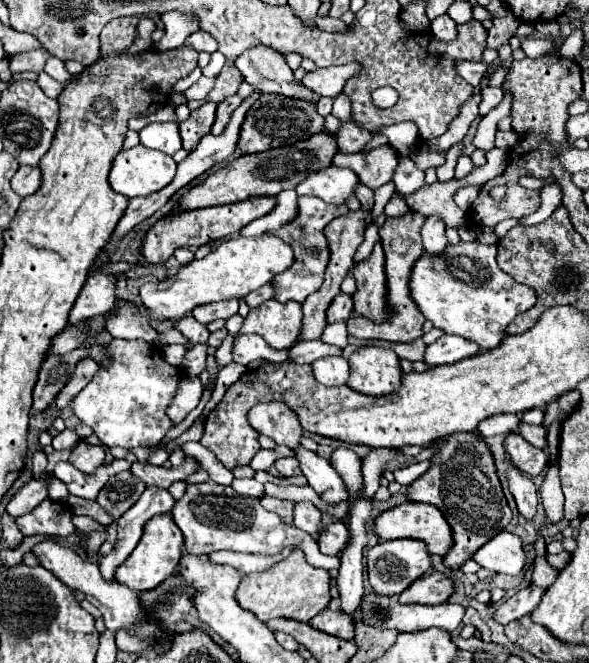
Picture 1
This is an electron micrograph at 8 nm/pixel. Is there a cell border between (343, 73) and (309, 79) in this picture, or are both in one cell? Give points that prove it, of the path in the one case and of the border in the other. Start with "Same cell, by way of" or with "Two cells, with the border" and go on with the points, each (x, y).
Same cell, by way of (326, 74)

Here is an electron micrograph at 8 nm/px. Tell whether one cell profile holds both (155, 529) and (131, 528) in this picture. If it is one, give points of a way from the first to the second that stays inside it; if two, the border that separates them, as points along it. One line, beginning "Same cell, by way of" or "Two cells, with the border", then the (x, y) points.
Two cells, with the border (115, 581), (116, 570), (119, 570), (119, 567), (131, 557), (138, 542), (140, 542), (144, 526), (148, 523), (148, 520), (160, 514), (171, 513)

